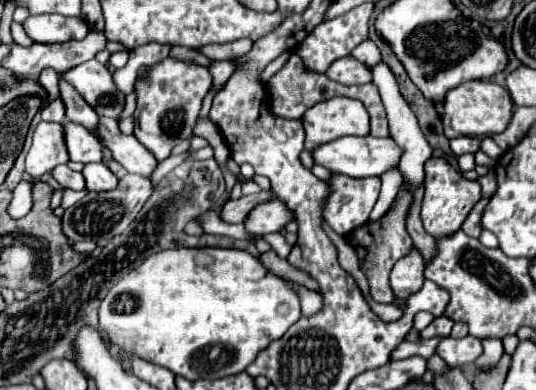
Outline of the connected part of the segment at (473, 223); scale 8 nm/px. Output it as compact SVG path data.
M481 198L481 200L475 204L475 208L471 210L471 214L467 216L467 220L465 220L465 224L463 224L463 232L465 232L467 236L479 238L479 234L481 234L481 214L483 214L487 202L489 202L489 198Z

